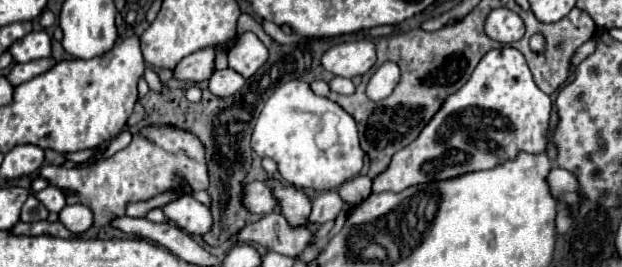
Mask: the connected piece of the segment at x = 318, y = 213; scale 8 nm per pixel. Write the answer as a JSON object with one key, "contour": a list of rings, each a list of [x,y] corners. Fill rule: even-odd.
{"contour":[[[337,189],[333,191],[323,191],[315,197],[313,201],[313,211],[311,211],[311,223],[327,223],[337,217],[337,213],[343,209],[343,199],[339,197]]]}

